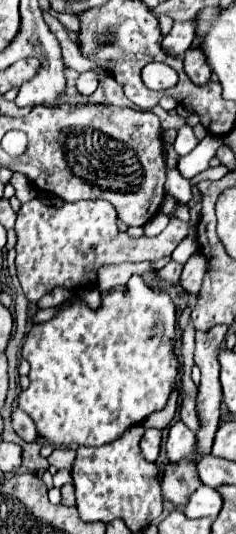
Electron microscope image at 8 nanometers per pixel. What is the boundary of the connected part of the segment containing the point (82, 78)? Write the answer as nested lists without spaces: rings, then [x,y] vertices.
[[[97,67],[97,69],[89,69],[85,73],[79,75],[79,81],[77,81],[77,89],[79,93],[83,95],[91,95],[95,89],[97,89],[97,71],[107,71],[109,67]]]

